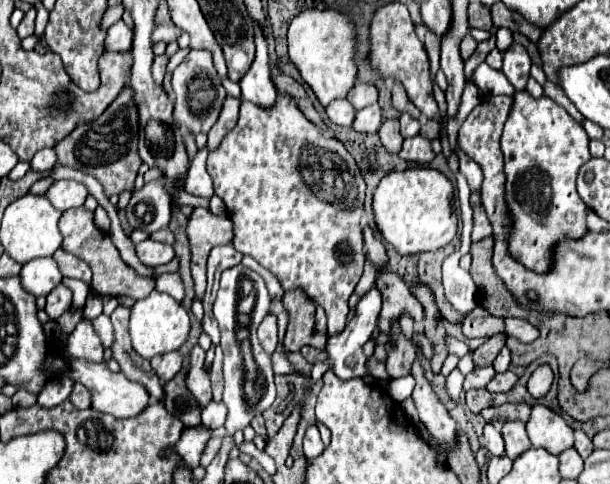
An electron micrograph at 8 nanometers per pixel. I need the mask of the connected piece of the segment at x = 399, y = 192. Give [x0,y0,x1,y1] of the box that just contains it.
[374,166,458,252]

